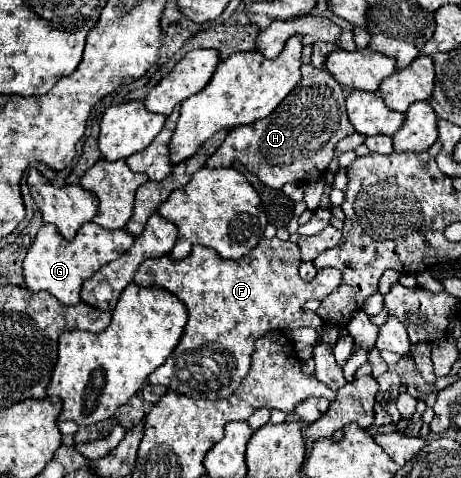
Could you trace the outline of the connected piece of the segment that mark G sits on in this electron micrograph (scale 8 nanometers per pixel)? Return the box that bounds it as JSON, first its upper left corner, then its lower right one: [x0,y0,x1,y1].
[22,221,134,305]

